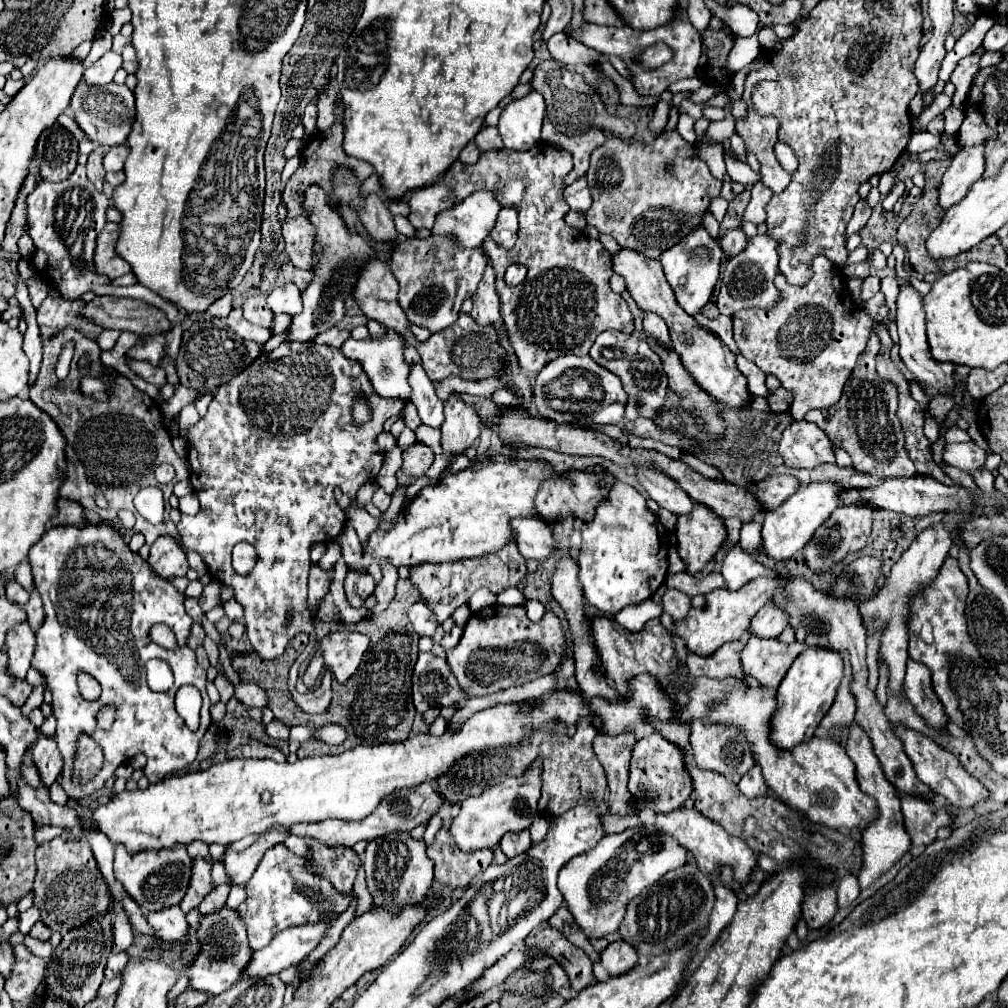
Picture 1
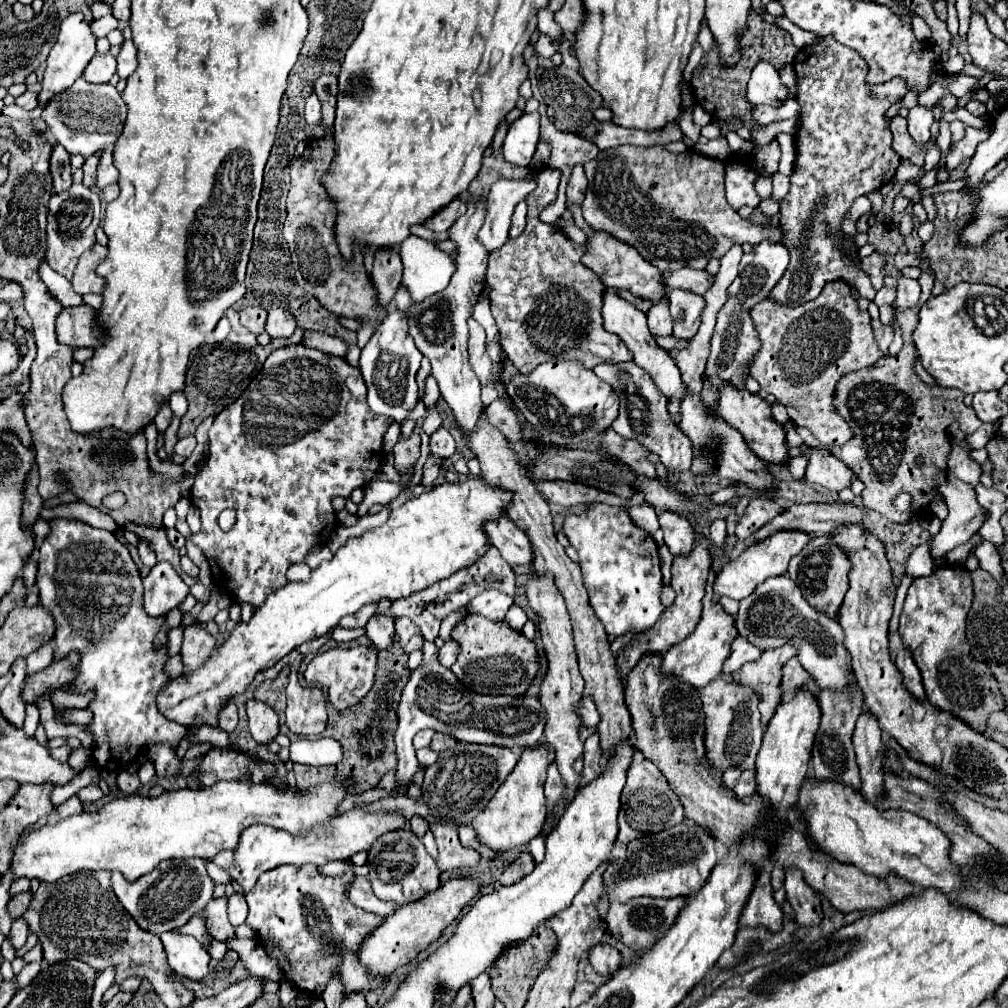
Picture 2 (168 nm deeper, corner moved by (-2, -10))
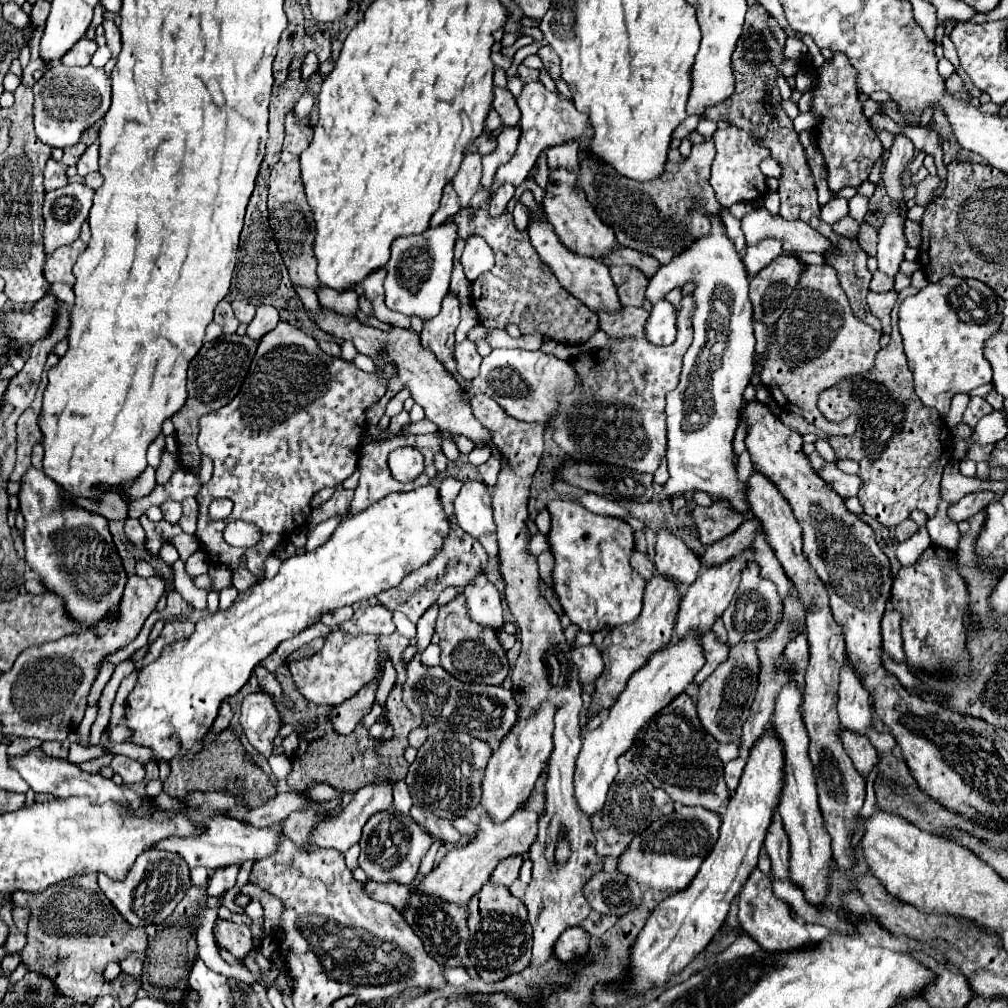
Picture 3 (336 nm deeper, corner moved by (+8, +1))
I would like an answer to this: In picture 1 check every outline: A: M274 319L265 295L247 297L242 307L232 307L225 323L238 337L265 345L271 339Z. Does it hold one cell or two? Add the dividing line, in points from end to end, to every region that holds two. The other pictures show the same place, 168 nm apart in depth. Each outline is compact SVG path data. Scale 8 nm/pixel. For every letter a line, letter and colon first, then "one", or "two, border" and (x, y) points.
A: two, border (242, 307), (242, 314), (249, 321), (269, 329)

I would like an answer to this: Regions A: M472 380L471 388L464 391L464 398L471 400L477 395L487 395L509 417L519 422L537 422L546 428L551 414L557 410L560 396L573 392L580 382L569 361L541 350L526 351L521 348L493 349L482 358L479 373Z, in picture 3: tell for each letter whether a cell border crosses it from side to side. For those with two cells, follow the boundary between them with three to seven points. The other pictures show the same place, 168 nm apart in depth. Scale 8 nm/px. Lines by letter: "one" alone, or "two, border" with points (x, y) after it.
A: one

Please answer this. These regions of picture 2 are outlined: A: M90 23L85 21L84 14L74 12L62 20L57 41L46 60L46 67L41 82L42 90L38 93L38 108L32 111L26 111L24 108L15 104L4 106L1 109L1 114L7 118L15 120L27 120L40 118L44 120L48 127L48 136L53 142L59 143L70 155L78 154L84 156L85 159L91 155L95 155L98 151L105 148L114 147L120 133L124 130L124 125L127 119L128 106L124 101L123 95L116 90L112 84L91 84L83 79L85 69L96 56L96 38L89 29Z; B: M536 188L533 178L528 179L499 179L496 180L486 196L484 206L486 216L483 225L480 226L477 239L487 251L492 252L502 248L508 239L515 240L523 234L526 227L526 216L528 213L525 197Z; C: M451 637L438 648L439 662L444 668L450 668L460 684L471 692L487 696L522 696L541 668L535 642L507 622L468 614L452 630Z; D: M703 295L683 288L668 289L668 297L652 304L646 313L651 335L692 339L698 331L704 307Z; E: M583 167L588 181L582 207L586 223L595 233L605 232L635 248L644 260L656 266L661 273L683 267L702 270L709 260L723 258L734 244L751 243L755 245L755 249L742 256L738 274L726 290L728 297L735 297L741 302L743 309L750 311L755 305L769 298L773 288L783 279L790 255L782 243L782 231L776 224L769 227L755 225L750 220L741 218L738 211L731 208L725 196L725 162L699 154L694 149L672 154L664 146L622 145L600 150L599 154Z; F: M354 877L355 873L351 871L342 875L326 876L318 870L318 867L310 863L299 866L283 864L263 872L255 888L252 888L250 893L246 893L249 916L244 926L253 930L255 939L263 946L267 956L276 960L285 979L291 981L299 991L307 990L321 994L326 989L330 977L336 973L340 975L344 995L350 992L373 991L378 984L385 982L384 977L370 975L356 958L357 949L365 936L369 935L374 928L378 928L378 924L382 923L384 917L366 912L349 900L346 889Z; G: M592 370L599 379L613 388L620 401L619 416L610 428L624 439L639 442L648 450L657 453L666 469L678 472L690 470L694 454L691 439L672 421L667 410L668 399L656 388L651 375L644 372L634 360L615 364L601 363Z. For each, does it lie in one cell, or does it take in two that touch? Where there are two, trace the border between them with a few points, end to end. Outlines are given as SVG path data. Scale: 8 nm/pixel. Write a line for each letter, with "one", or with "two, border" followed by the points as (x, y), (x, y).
A: two, border (82, 77), (79, 77), (63, 91), (58, 92), (42, 107), (38, 107)
B: two, border (524, 201), (521, 200), (513, 209), (508, 229), (508, 238)
C: two, border (451, 638), (459, 644), (459, 650), (450, 668)
D: two, border (667, 298), (670, 316), (672, 334)
E: two, border (781, 243), (771, 242), (765, 238), (755, 245)
F: one
G: one

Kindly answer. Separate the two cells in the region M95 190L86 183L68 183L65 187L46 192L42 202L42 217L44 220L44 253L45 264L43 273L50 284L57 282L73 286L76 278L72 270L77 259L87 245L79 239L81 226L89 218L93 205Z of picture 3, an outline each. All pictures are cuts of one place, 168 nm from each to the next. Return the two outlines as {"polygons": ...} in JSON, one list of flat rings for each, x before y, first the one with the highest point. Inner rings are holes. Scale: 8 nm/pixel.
{"polygons":[[[68,183,65,187,46,192,42,202,44,220,44,253,51,254,55,249,72,245,79,238,81,226,89,218,95,190,86,183]],[[78,238,72,245,55,249,53,253,46,254,43,269,46,281,50,284,60,282,73,286,76,278,73,276,72,270,85,248,87,245]]]}

